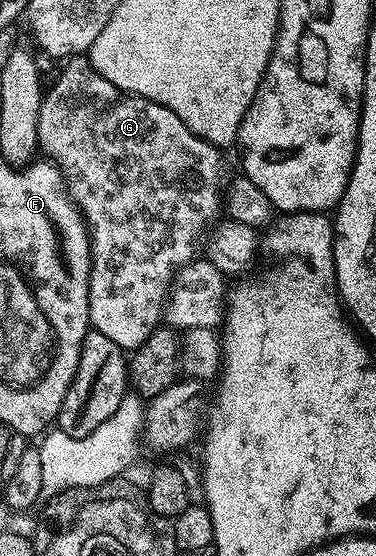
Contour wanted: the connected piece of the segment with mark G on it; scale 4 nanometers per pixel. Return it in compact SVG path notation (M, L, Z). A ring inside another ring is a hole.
M85 54L69 56L61 67L62 72L55 77L51 87L49 84L45 88L42 97L38 114L38 146L41 154L58 168L59 174L62 175L62 186L69 195L71 203L78 208L78 212L85 219L90 233L90 280L88 281L90 326L93 330L104 333L104 337L116 341L116 345L120 345L123 352L133 353L151 335L154 328L163 322L163 307L167 301L167 292L178 268L195 258L194 242L197 241L202 226L204 231L207 224L218 215L217 211L220 211L220 188L223 183L222 159L218 155L221 154L219 148L213 147L211 143L192 133L188 125L184 125L184 121L180 121L180 117L172 113L172 109L151 99L145 99L143 95L132 95L129 91L121 91L116 85L112 85L108 77L101 75L90 64Z

